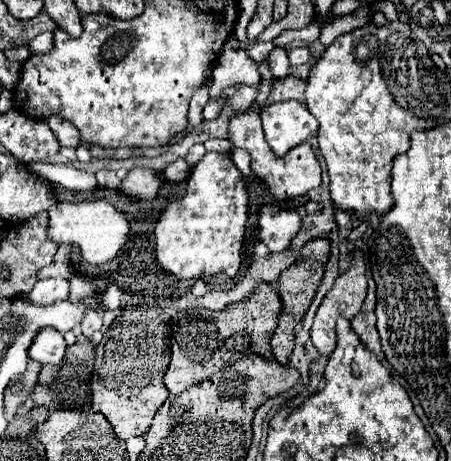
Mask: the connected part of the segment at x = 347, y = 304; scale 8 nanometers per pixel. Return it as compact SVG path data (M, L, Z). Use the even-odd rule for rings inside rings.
M358 253L354 257L354 261L350 263L350 267L336 277L336 283L334 283L332 291L326 293L326 297L322 299L322 303L320 303L320 307L318 307L318 311L314 315L314 323L312 323L312 329L310 329L310 337L312 337L314 347L322 355L328 357L334 351L334 347L336 347L336 331L334 331L334 325L336 325L338 317L352 319L360 311L360 307L362 307L362 301L366 297L366 289L368 289L368 285L366 285L366 277L364 277L364 259Z

